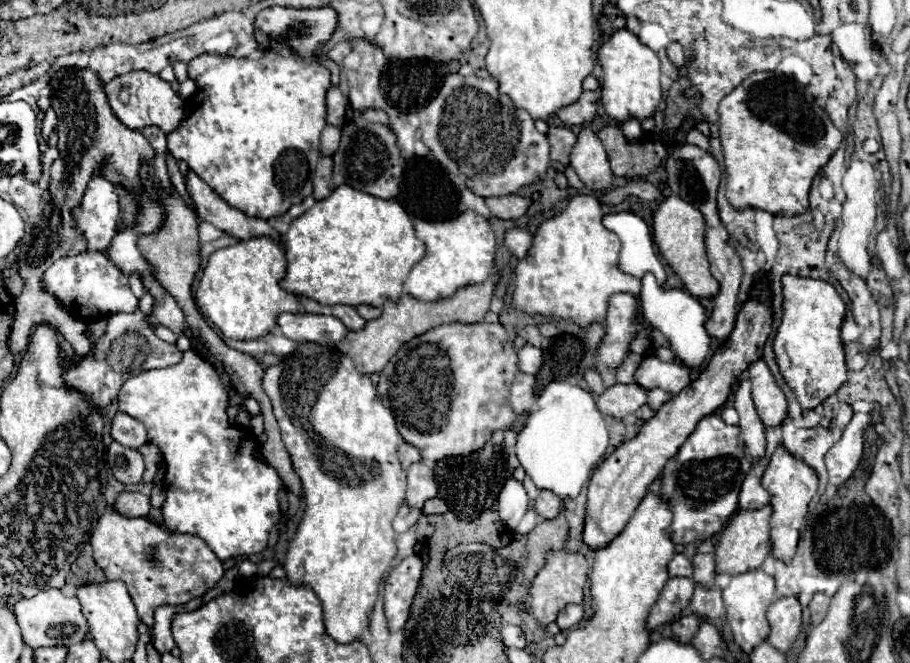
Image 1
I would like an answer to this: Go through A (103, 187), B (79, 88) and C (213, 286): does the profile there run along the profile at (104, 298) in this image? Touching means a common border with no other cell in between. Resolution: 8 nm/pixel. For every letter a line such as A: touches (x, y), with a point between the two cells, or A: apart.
A: touches (96, 250)
B: touches (54, 296)
C: apart

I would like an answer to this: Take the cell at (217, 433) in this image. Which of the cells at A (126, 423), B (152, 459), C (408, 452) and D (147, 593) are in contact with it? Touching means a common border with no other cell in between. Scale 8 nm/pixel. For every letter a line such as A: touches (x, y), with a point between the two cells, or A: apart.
A: touches (137, 420)
B: touches (158, 448)
C: apart
D: touches (196, 536)

